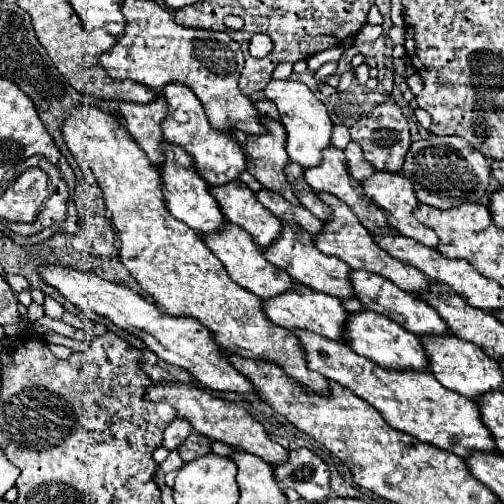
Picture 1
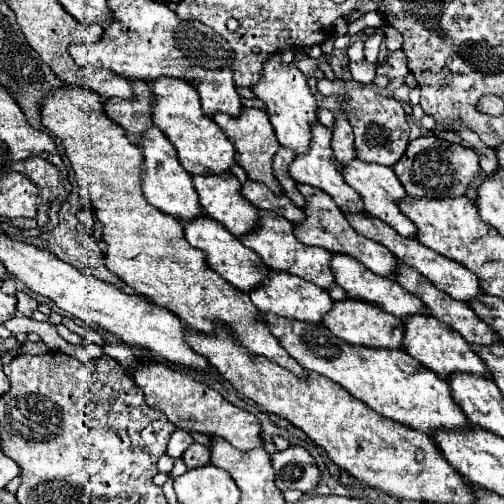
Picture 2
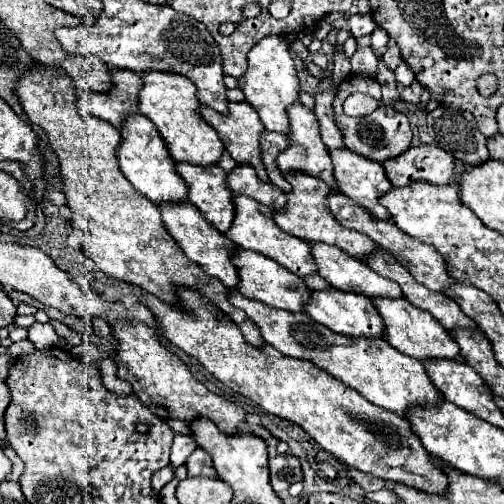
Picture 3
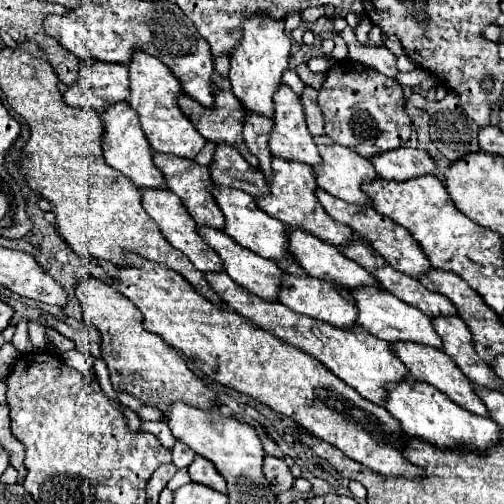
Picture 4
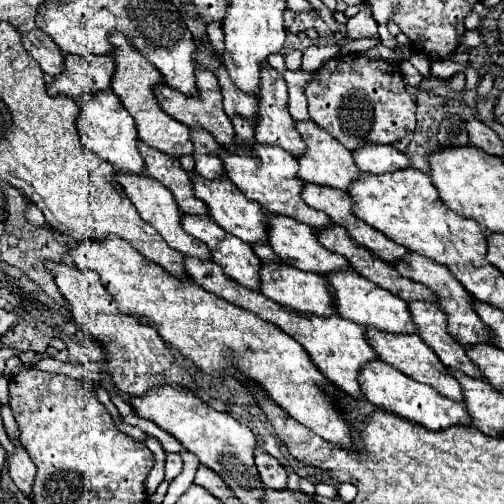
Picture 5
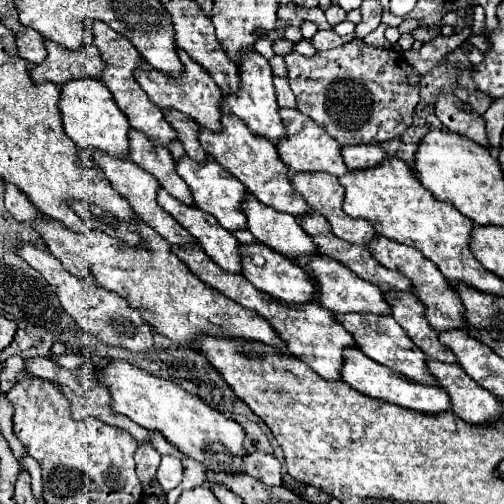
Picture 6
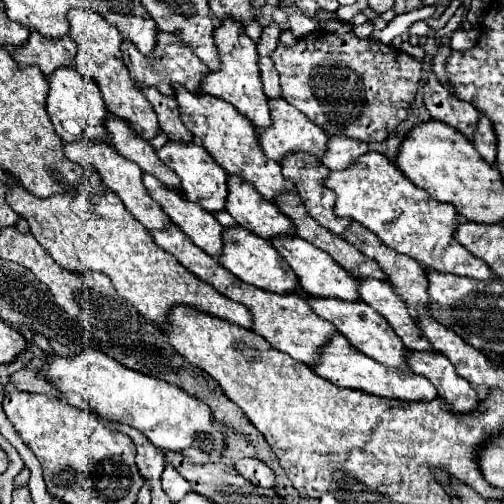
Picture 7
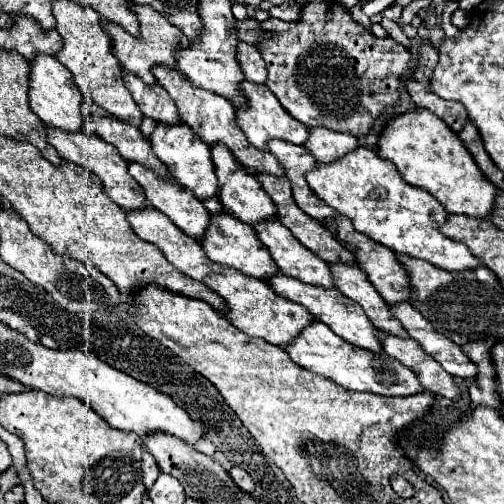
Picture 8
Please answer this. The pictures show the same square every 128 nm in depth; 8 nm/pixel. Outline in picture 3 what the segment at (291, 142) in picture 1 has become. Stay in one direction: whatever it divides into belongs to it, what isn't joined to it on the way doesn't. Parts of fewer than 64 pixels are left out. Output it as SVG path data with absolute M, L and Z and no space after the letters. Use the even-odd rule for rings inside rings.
M266 36L264 40L256 42L254 48L248 52L248 68L242 78L238 78L238 88L244 92L246 102L258 112L262 124L268 130L284 132L288 136L288 106L298 102L298 76L296 66L290 54L290 44L280 36Z

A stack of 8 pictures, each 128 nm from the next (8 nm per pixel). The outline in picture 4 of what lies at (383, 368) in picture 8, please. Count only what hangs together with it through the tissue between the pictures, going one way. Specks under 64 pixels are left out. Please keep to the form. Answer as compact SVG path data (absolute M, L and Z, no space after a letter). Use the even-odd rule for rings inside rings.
M404 378L396 384L390 384L384 408L400 422L402 430L408 436L422 438L440 448L452 448L452 446L466 444L482 452L488 446L494 446L500 442L500 428L496 422L464 410L462 406L454 404L446 394L442 394L434 386L414 380L414 378Z

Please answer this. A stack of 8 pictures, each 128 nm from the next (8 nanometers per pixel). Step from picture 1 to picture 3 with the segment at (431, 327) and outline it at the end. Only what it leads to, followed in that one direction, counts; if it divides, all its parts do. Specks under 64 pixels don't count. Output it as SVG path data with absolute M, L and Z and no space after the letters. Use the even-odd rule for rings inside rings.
M314 242L310 246L312 258L318 264L318 274L334 288L364 294L368 298L402 298L400 286L392 280L376 276L364 262L352 258L336 246Z

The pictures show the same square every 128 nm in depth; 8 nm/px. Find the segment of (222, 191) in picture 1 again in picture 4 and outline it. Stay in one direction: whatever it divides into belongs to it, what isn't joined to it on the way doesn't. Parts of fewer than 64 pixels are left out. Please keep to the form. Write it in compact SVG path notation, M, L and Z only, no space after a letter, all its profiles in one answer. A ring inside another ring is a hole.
M154 154L152 160L154 160L156 168L162 172L164 180L166 180L166 188L180 196L182 204L186 206L188 214L196 220L196 224L210 226L210 228L224 228L224 214L220 212L220 208L216 206L214 198L208 192L208 186L212 184L208 166L198 166L194 160L184 160L178 156L164 156L164 154Z

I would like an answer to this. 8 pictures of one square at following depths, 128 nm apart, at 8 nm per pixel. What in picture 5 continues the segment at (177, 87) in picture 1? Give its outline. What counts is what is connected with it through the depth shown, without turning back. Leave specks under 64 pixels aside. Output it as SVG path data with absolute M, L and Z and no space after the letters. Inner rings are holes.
M110 32L108 40L112 44L112 56L114 56L114 76L112 76L112 92L120 98L122 106L132 114L134 122L136 122L136 130L138 130L138 138L144 140L148 146L170 154L170 156L184 156L184 154L192 154L192 142L190 142L190 128L176 122L172 116L168 116L160 106L156 96L152 94L152 88L156 84L162 82L160 72L156 72L156 68L120 34L120 32Z

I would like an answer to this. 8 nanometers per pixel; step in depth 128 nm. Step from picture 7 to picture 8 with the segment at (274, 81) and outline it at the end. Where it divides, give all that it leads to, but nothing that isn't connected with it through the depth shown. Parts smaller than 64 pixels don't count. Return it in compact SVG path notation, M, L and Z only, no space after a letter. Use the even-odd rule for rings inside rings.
M240 42L236 48L236 54L238 54L236 60L240 60L240 68L244 72L244 78L252 80L256 84L264 84L268 78L268 72L266 72L266 64L264 64L260 52L252 44Z

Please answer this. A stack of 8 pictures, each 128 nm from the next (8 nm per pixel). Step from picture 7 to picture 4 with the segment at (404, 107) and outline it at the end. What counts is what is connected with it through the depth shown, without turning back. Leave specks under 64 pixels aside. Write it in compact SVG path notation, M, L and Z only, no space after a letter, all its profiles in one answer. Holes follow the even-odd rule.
M340 60L328 68L326 80L324 80L322 88L318 90L318 106L320 106L322 116L324 116L326 136L330 136L334 142L338 142L346 148L356 150L364 158L370 158L374 154L382 154L386 150L394 150L394 148L404 146L410 138L410 132L412 132L412 122L404 110L402 86L394 78L388 78L388 76L380 74L378 70L368 68L368 66L354 62L354 60ZM374 80L380 80L380 82L386 80L386 82L372 86Z

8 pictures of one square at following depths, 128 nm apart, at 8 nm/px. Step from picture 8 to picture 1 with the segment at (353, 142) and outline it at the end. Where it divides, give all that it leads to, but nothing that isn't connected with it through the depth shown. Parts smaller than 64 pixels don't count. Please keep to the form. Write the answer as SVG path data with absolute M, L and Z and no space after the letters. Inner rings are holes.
M432 136L412 144L402 174L412 180L418 202L434 208L454 208L466 202L478 202L486 194L490 184L490 162L464 138Z

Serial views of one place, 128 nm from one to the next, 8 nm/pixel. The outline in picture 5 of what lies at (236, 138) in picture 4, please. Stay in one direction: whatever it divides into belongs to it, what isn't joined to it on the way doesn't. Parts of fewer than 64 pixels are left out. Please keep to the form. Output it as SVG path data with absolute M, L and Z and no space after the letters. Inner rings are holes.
M196 68L196 88L200 88L200 96L184 96L182 92L176 92L174 88L170 88L166 84L158 84L154 88L154 94L158 98L160 108L166 114L170 114L172 118L176 118L178 122L182 122L182 124L186 124L190 128L200 126L200 128L208 130L218 144L224 144L224 148L236 152L234 128L232 128L232 122L228 120L228 116L222 110L222 92L220 92L220 86L218 86L214 74L210 70L206 70L206 68Z

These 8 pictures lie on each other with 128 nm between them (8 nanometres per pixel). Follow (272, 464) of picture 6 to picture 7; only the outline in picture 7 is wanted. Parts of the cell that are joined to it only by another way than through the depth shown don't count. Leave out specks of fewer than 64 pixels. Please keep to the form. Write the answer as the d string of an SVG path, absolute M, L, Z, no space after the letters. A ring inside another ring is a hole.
M242 458L240 462L236 462L236 470L254 486L262 486L262 488L274 486L274 472L256 458Z

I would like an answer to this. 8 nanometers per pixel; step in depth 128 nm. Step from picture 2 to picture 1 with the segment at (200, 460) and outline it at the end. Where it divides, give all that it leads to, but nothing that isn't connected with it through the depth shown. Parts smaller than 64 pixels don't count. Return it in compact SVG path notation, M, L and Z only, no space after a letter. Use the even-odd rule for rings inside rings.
M190 434L188 438L186 438L186 442L178 448L178 452L180 452L180 458L184 460L184 462L192 462L192 460L196 460L196 458L200 458L200 456L206 456L208 452L210 452L210 440L206 438L206 436L200 436L200 434Z

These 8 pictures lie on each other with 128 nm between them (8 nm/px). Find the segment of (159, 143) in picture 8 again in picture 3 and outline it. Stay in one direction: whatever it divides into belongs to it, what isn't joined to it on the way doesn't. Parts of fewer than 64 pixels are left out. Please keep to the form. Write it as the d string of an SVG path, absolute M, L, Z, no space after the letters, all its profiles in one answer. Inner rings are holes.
M232 196L234 202L234 220L232 226L228 230L228 238L246 250L254 250L274 262L278 262L280 266L288 268L290 272L294 272L296 276L306 276L306 274L316 274L316 262L310 254L310 244L280 230L272 218L270 208L266 208L264 204L248 198L248 196Z

